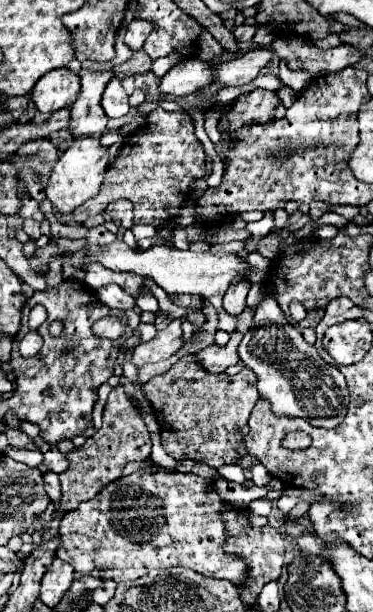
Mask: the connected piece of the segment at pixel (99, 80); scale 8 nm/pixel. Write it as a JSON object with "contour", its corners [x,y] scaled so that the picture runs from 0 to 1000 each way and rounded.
{"contour":[[[214,114],[220,147],[209,163],[193,170],[193,209],[188,216],[198,222],[247,222],[247,219],[279,219],[290,190],[273,180],[273,150],[279,141],[300,131],[300,114],[284,118],[247,118],[247,114]]]}

